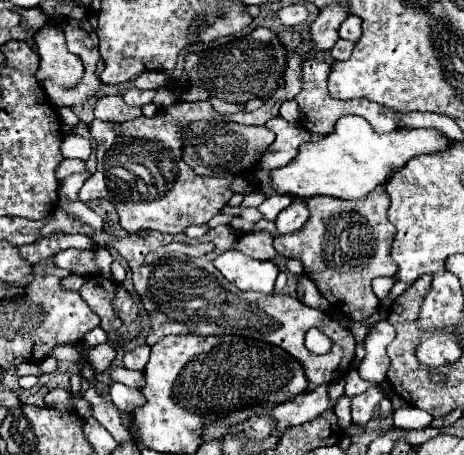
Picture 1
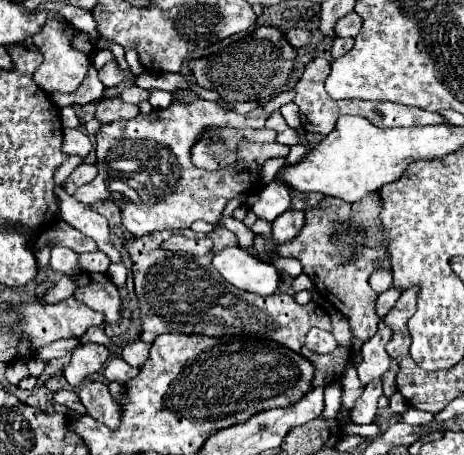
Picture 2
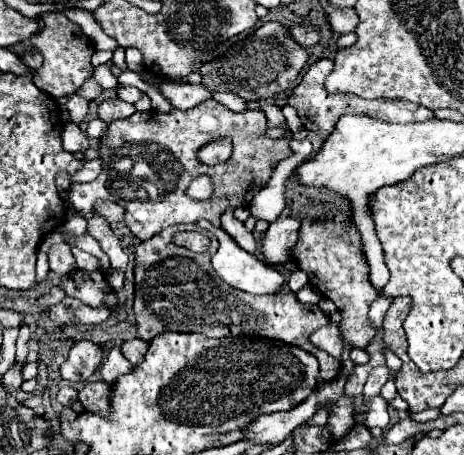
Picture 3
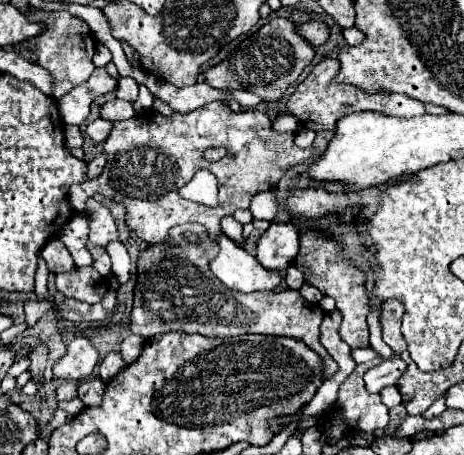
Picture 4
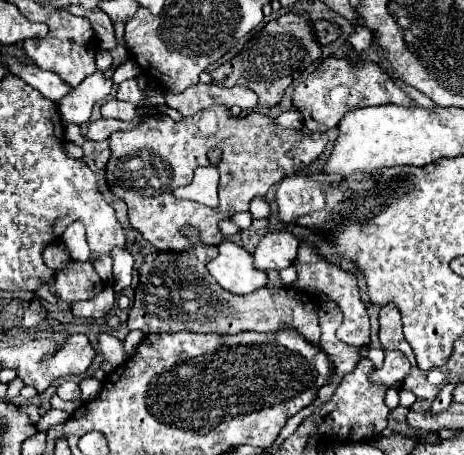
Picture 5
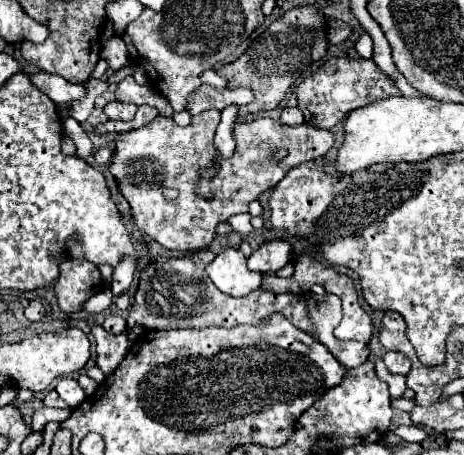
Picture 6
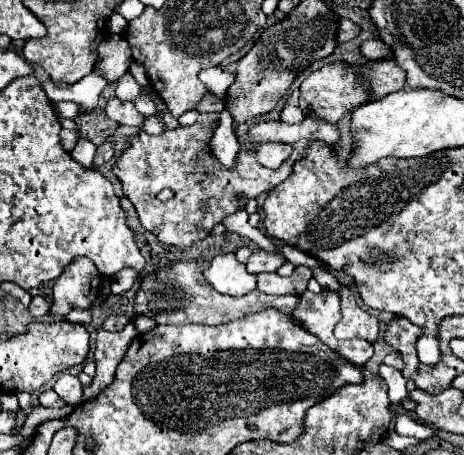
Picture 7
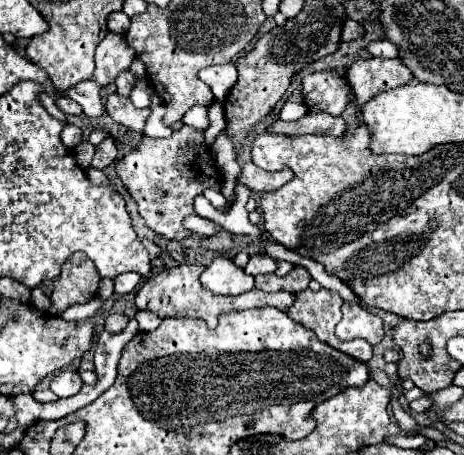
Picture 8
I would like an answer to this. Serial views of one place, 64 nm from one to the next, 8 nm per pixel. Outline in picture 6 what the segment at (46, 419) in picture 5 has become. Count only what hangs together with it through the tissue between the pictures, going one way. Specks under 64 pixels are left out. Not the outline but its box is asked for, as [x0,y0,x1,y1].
[30,406,72,432]

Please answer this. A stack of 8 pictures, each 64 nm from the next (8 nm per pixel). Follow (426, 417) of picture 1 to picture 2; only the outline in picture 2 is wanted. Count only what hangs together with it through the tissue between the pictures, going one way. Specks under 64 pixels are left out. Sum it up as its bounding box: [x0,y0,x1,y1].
[402,408,434,424]

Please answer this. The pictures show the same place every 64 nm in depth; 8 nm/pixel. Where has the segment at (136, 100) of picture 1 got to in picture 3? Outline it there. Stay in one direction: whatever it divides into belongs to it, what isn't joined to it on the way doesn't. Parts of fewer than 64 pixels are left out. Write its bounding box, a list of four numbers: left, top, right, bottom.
[118,84,140,104]

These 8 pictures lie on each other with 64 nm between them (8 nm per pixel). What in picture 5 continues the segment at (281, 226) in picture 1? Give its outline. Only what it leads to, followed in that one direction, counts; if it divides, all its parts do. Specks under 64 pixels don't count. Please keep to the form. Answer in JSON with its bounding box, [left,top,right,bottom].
[254,232,298,270]

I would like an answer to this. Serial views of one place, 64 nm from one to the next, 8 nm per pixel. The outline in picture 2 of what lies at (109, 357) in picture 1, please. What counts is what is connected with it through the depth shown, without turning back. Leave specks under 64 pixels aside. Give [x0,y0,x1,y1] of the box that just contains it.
[64,342,110,386]

